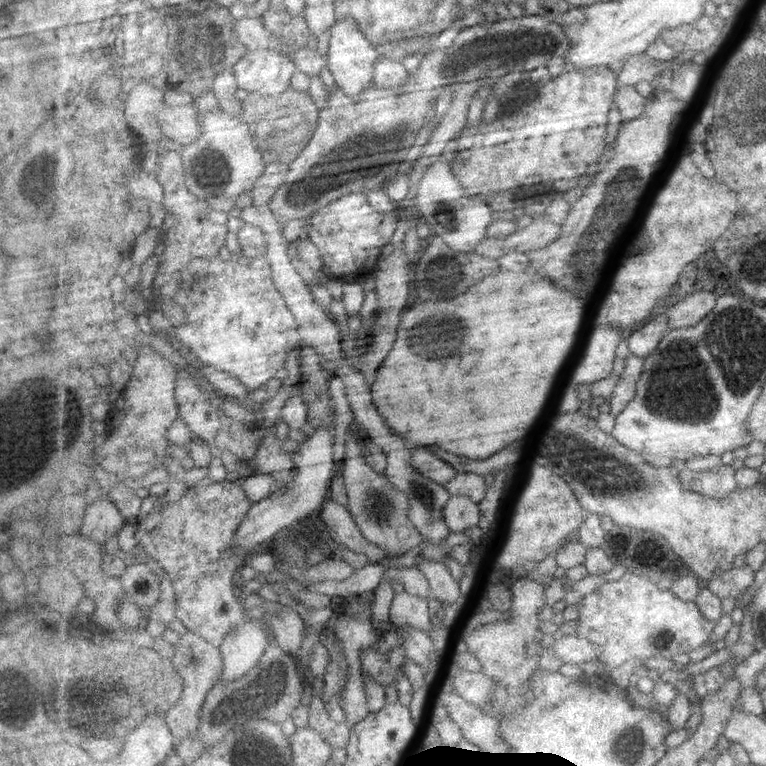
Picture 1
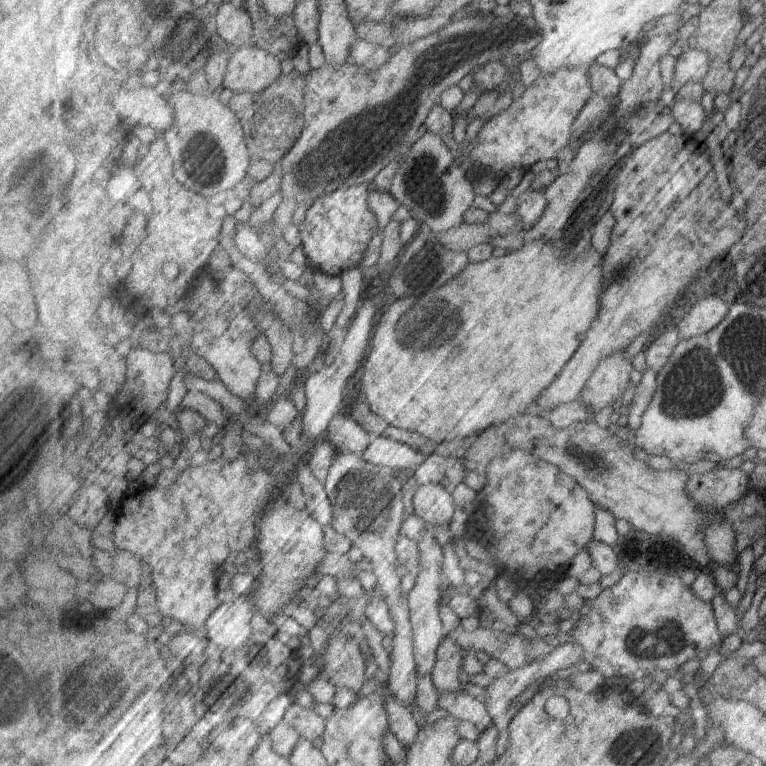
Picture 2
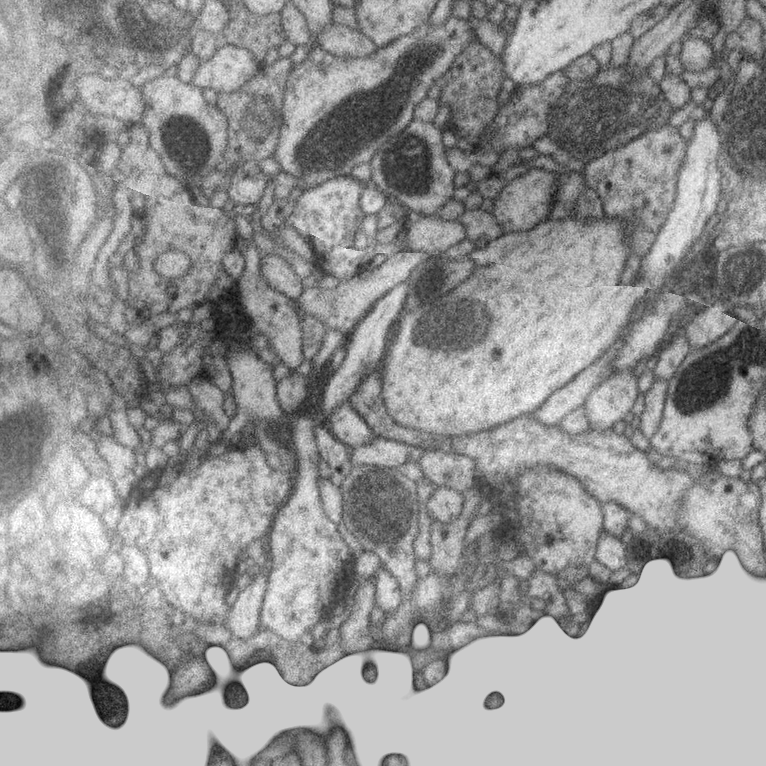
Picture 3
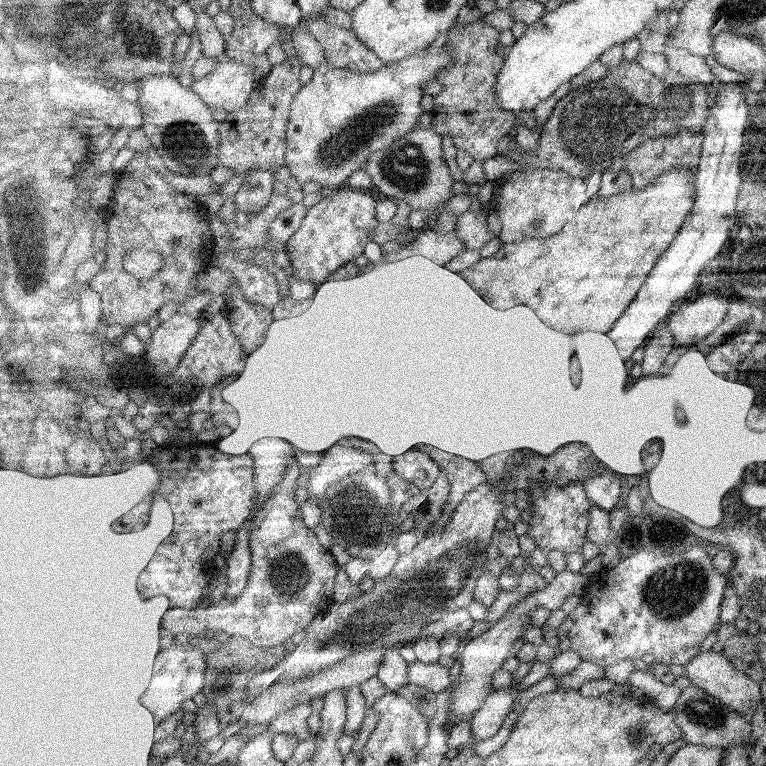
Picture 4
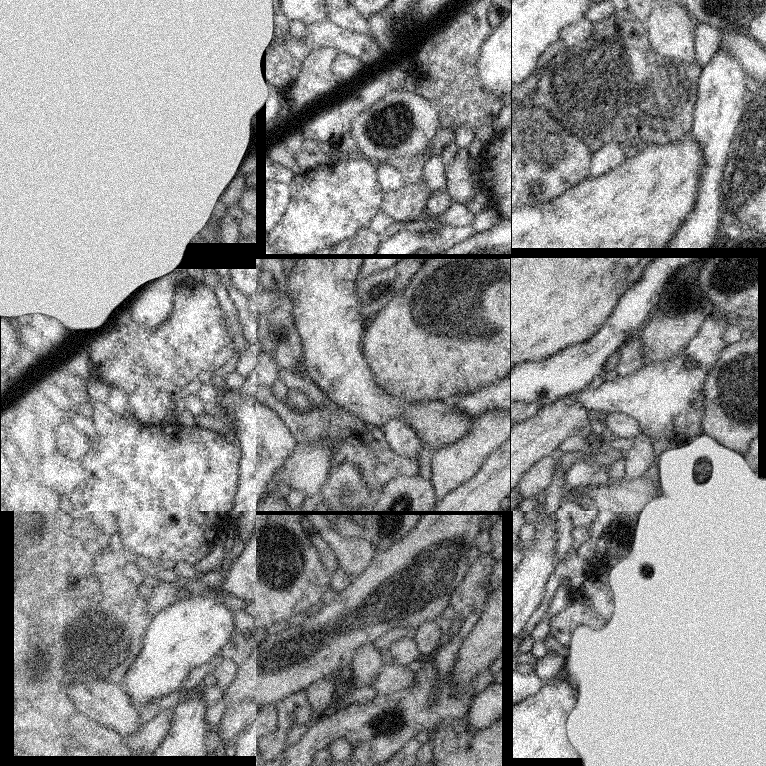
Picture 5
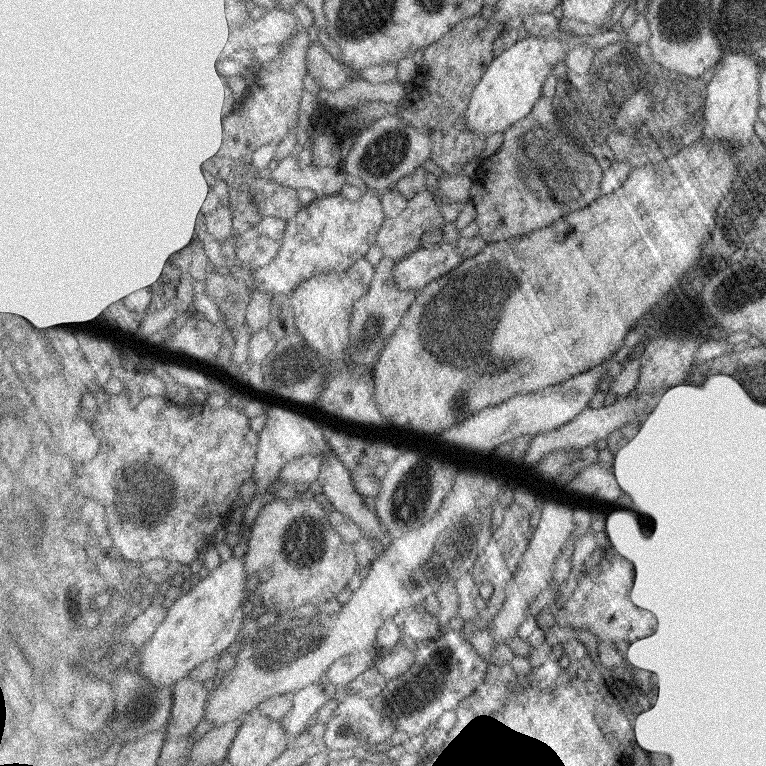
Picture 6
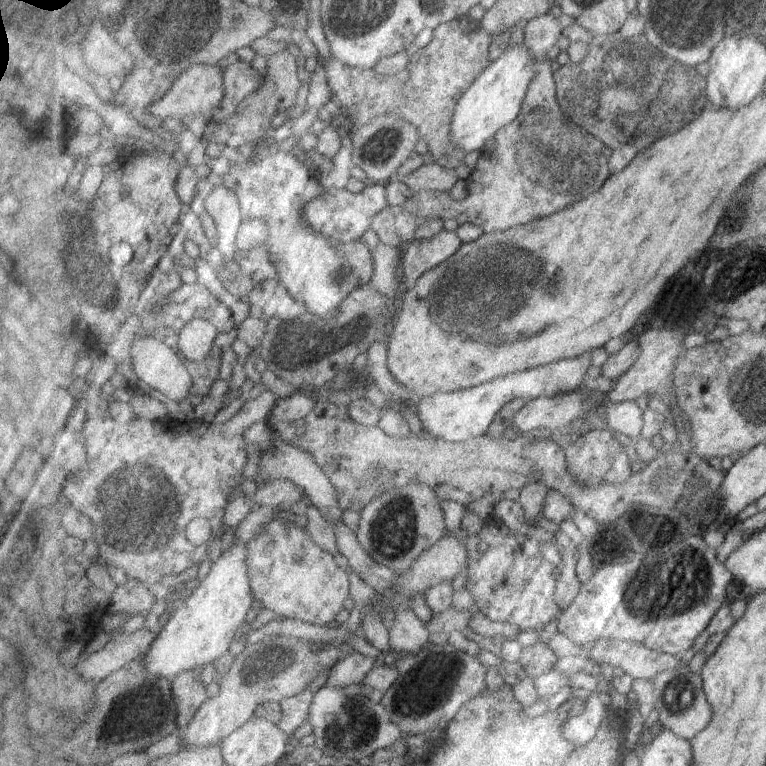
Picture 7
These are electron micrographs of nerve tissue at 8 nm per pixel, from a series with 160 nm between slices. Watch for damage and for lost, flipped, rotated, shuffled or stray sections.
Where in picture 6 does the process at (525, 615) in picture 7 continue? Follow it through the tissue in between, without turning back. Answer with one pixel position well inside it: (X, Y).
(500, 562)

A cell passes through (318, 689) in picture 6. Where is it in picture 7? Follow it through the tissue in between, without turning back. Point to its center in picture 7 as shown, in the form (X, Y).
(297, 711)

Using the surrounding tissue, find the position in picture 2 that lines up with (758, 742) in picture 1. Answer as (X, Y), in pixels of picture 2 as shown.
(765, 745)

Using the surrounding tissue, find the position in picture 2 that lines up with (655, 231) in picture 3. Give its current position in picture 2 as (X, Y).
(669, 234)

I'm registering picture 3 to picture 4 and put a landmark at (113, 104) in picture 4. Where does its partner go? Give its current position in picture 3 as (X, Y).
(105, 91)

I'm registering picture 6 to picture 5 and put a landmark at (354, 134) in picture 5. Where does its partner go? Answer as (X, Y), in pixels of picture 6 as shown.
(359, 166)

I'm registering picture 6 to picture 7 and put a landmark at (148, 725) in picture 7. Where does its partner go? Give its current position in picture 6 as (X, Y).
(151, 716)

